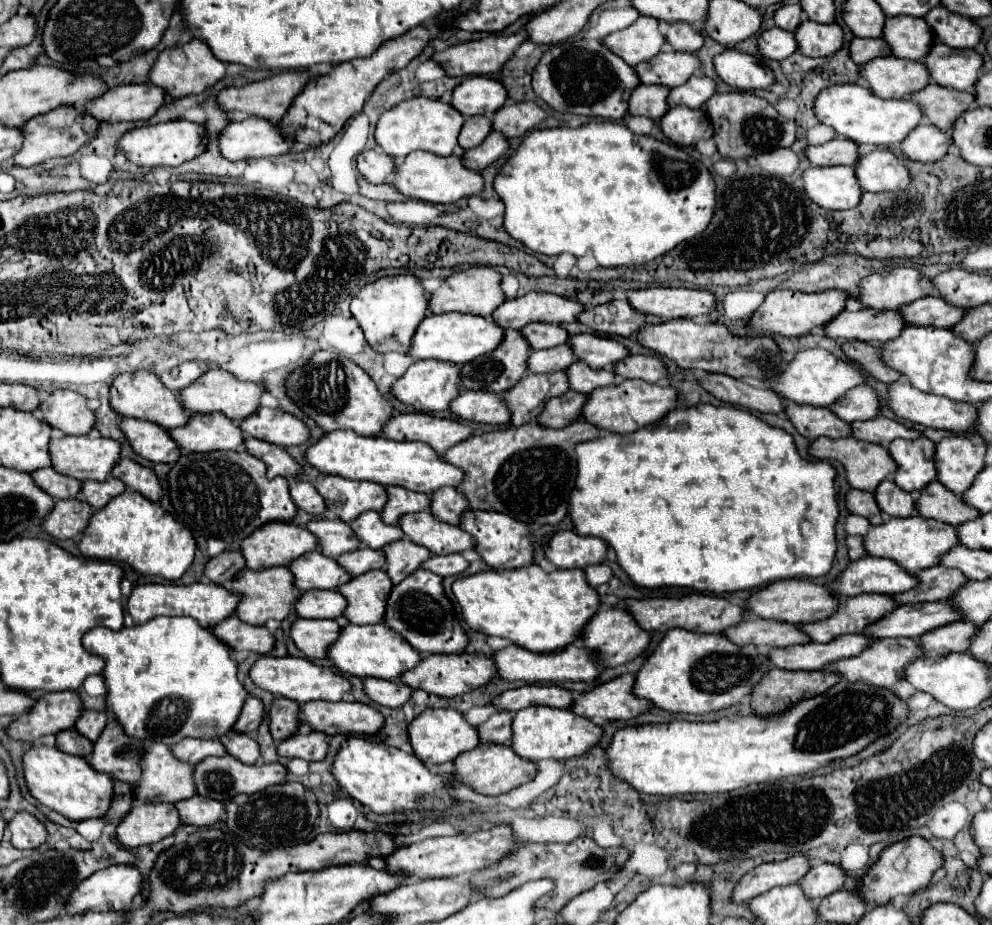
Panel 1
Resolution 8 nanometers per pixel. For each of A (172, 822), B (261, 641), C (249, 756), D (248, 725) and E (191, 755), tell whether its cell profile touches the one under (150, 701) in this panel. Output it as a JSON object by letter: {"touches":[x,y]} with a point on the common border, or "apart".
{"A":"apart","B":{"touches":[221,641]},"C":{"touches":[224,733]},"D":{"touches":[239,712]},"E":{"touches":[193,737]}}

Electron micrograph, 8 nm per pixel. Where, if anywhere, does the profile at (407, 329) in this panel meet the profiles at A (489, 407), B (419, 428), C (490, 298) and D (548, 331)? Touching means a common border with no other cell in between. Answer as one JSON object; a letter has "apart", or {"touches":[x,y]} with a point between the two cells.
{"A":"apart","B":"apart","C":{"touches":[427,301]},"D":"apart"}

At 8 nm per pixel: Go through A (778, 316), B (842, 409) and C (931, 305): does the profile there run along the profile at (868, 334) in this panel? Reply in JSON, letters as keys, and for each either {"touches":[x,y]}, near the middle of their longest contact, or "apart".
{"A":{"touches":[833,317]},"B":"apart","C":{"touches":[900,317]}}

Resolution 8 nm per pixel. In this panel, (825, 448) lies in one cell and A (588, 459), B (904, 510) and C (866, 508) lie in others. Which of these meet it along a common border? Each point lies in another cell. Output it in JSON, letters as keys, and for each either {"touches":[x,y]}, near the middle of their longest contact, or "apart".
{"A":{"touches":[819,459]},"B":{"touches":[881,481]},"C":{"touches":[863,489]}}

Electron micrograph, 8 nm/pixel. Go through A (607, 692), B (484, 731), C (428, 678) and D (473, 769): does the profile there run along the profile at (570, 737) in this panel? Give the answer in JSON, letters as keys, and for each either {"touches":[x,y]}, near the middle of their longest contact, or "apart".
{"A":{"touches":[583,716]},"B":{"touches":[510,728]},"C":"apart","D":{"touches":[519,755]}}

